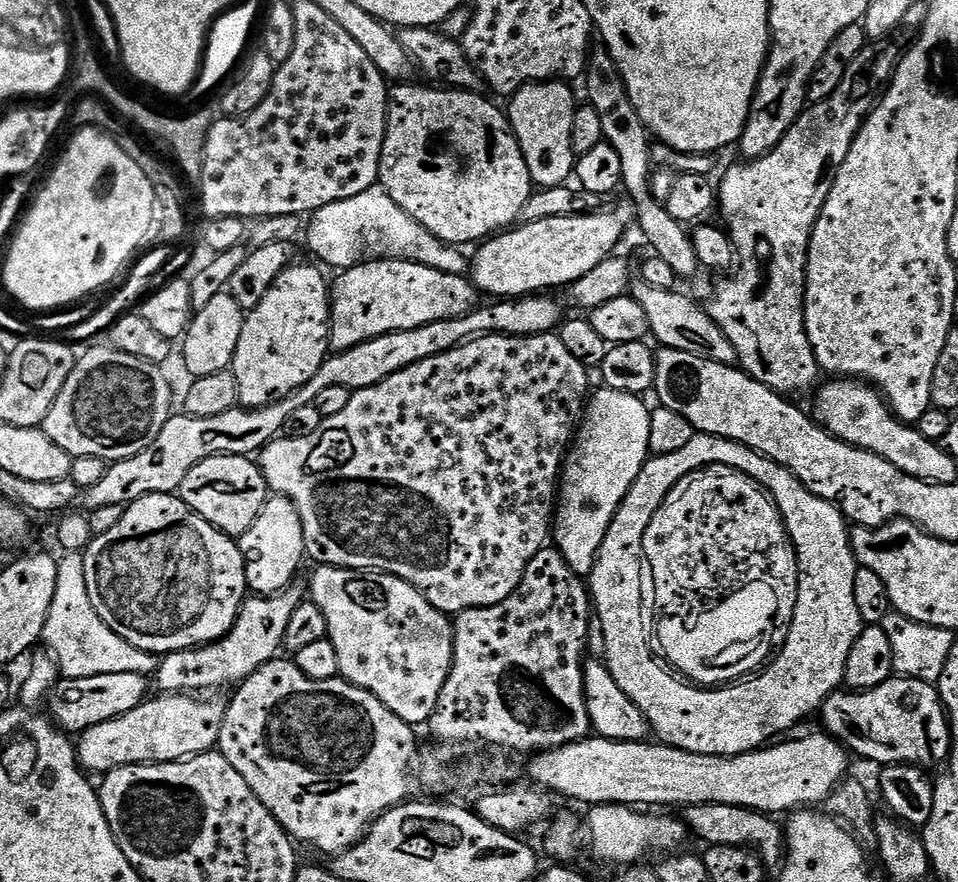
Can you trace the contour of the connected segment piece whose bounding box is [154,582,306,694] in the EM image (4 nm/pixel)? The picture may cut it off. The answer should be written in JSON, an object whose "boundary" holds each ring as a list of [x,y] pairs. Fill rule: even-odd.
{"boundary":[[[300,582],[289,584],[273,596],[249,595],[238,610],[234,626],[221,640],[215,644],[201,644],[199,648],[167,653],[154,673],[155,687],[157,684],[164,694],[204,694],[207,688],[231,689],[243,684],[263,664],[281,655],[286,626],[290,626],[290,614],[294,614],[305,600],[306,588]]]}

